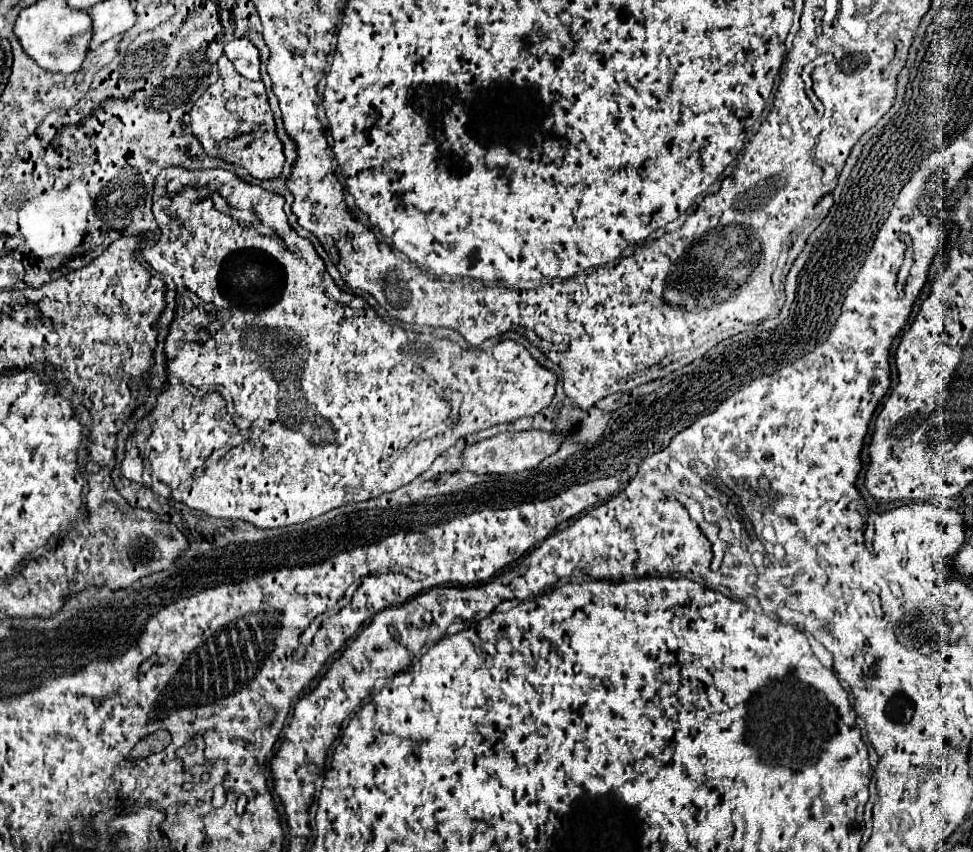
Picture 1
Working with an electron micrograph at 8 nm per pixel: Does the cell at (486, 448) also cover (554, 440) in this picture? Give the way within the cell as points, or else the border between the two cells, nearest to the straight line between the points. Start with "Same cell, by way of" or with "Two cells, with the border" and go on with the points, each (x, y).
Same cell, by way of (536, 457)

